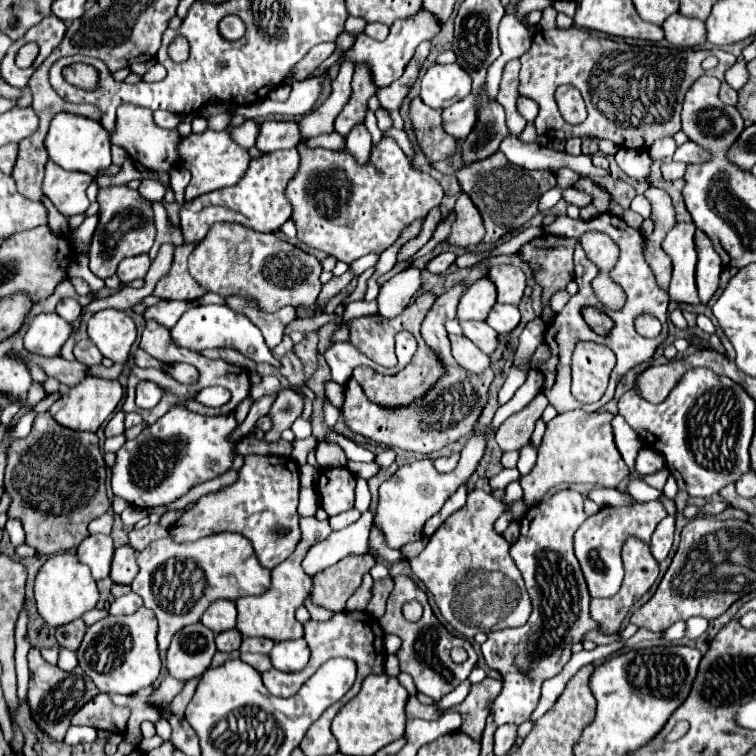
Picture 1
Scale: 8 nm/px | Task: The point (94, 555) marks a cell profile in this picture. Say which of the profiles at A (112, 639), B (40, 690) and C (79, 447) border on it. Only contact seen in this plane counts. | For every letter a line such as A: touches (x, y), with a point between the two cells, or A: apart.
A: apart
B: apart
C: touches (81, 541)

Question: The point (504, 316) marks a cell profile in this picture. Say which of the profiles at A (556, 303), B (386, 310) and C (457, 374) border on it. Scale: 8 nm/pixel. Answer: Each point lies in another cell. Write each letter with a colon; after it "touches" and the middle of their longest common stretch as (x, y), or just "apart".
A: apart
B: apart
C: apart

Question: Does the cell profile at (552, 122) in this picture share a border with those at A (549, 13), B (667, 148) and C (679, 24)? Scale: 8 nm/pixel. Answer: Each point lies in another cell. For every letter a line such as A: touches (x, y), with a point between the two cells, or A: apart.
A: touches (546, 30)
B: touches (658, 139)
C: touches (682, 48)

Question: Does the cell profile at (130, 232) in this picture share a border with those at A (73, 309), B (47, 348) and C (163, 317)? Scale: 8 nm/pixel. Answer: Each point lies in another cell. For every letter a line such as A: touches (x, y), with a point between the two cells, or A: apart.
A: apart
B: apart
C: apart

